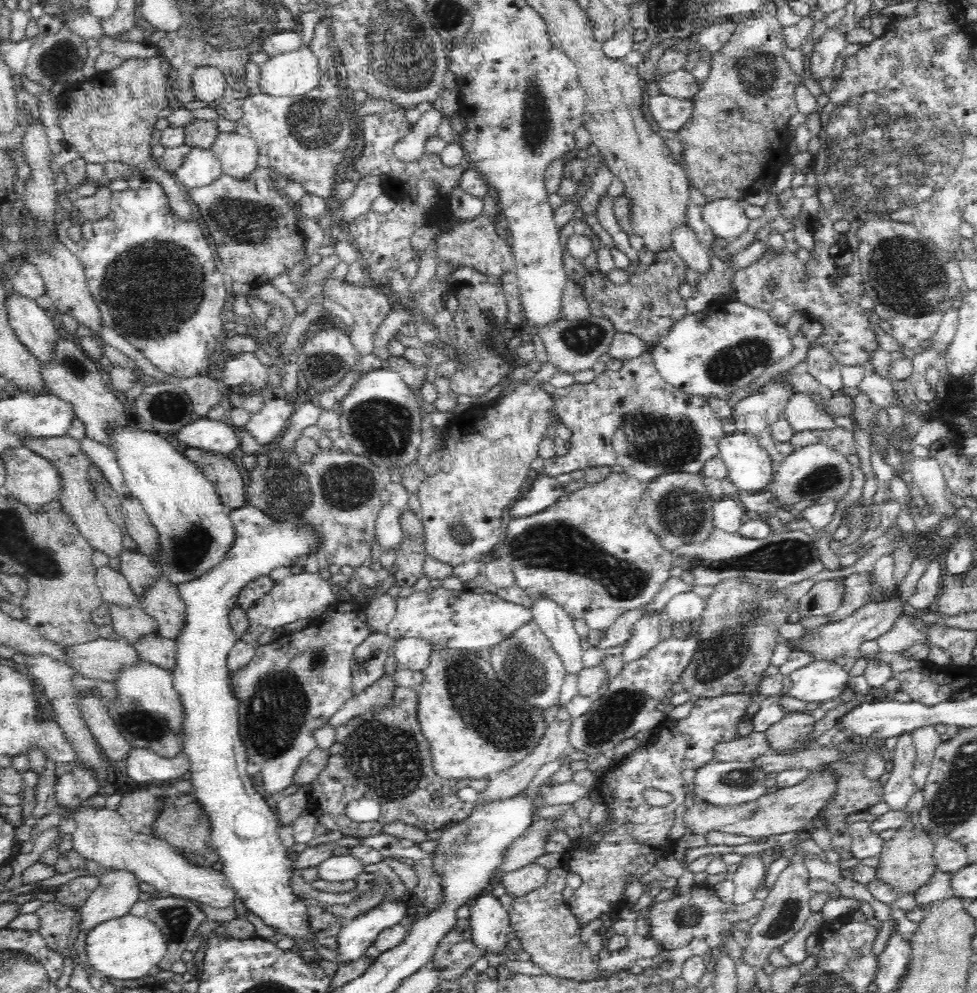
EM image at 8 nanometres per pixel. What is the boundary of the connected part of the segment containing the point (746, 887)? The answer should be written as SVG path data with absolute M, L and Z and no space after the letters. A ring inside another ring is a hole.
M748 852L744 855L736 872L730 875L735 886L732 902L743 904L754 900L754 894L762 887L765 874L766 866L760 858L760 852Z

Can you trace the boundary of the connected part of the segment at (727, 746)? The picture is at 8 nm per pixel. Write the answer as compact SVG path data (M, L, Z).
M752 732L748 736L736 736L732 740L726 740L716 744L714 759L720 763L728 762L753 762L756 758L770 753L770 743L766 735L760 732Z

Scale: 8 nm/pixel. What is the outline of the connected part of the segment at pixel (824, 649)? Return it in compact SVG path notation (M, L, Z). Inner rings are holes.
M897 596L884 602L873 600L858 608L850 618L842 622L829 622L816 628L806 628L802 636L789 640L789 654L806 652L812 658L812 662L836 662L838 658L861 658L860 643L884 636L894 626L896 619L904 613L904 604L908 604L908 600L902 600Z

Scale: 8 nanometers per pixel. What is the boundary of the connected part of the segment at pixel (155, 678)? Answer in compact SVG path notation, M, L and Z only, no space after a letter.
M138 659L135 663L124 665L117 673L114 688L118 696L130 699L137 703L144 711L158 713L165 718L169 727L180 736L180 722L182 722L182 703L180 696L173 686L173 677L170 670L162 668L150 661Z

